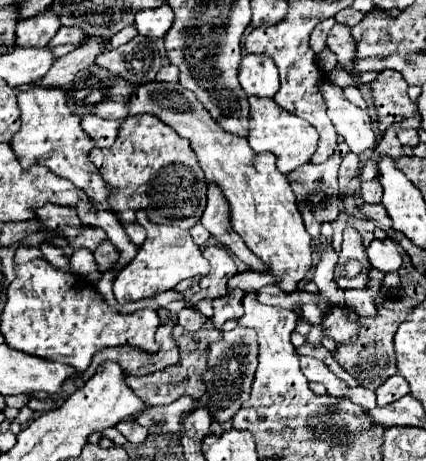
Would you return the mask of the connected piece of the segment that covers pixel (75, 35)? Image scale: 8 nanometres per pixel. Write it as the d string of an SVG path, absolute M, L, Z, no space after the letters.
M60 27L58 33L52 37L50 45L52 45L52 47L54 47L54 45L66 45L66 43L76 45L76 43L82 41L82 37L84 37L84 31L82 31L80 27Z

